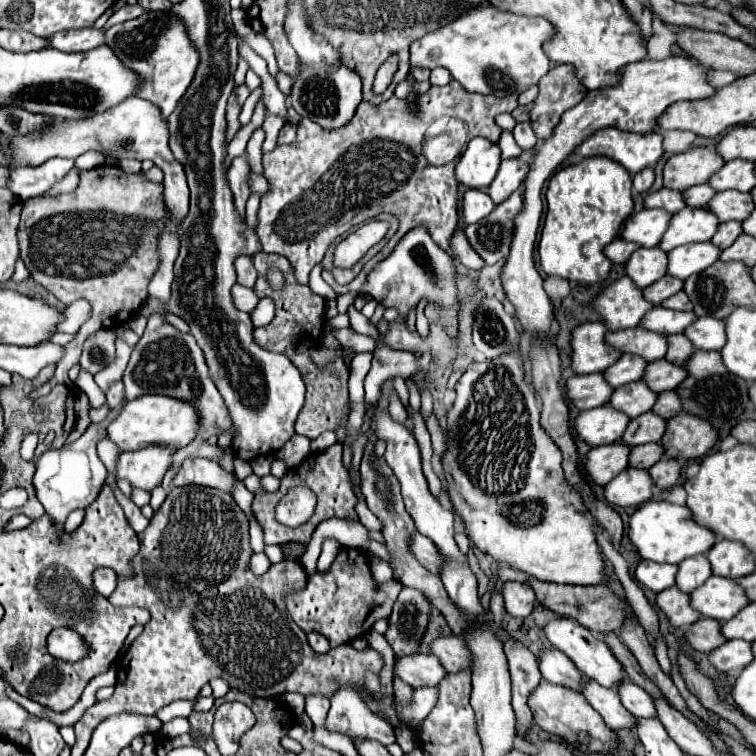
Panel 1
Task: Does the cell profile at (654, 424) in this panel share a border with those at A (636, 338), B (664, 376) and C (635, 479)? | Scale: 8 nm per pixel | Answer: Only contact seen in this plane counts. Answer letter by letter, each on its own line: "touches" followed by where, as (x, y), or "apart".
A: apart
B: apart
C: apart

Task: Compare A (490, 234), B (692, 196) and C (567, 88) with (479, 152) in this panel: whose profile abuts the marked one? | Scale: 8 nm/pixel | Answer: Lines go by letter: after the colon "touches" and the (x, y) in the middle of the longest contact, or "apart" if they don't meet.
A: apart
B: apart
C: apart

